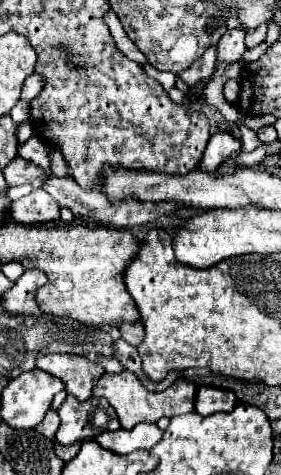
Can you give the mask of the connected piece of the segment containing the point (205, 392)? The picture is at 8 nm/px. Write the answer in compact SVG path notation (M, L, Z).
M200 386L196 392L194 410L202 416L210 416L216 412L230 412L236 406L236 396L230 390Z

